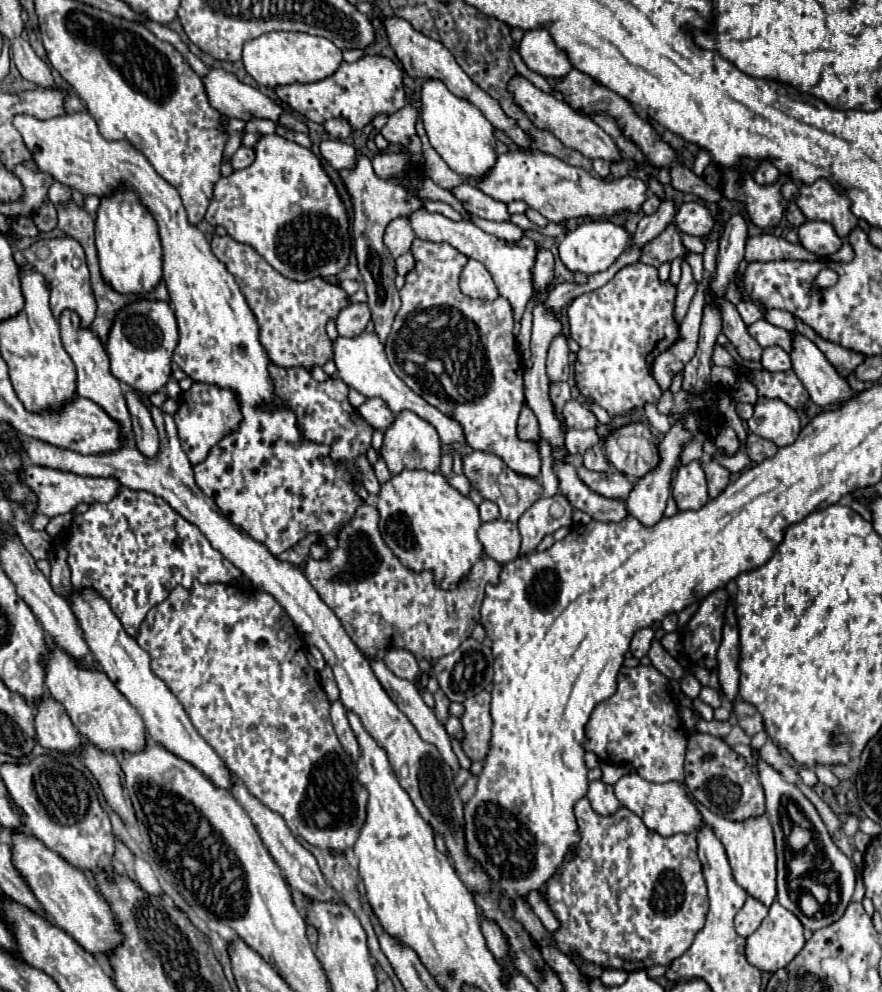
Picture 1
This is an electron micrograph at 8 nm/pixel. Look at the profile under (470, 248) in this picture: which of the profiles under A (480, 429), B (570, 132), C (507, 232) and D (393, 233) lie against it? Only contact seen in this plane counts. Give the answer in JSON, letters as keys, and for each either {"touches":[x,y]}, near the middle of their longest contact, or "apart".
{"A":{"touches":[444,242]},"B":"apart","C":{"touches":[494,234]},"D":{"touches":[412,227]}}

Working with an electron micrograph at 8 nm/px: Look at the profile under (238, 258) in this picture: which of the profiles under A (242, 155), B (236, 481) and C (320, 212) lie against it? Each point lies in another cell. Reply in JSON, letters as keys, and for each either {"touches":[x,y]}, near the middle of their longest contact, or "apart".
{"A":"apart","B":{"touches":[245,299]},"C":{"touches":[270,264]}}

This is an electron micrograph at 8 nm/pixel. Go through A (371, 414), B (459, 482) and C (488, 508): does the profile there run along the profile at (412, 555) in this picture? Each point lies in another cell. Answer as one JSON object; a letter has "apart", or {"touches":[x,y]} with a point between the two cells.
{"A":"apart","B":{"touches":[456,489]},"C":{"touches":[479,512]}}

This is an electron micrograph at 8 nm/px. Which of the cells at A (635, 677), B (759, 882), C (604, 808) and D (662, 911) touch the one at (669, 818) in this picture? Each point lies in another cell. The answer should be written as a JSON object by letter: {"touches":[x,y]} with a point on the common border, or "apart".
{"A":{"touches":[657,782]},"B":{"touches":[698,810]},"C":{"touches":[616,795]},"D":{"touches":[650,828]}}

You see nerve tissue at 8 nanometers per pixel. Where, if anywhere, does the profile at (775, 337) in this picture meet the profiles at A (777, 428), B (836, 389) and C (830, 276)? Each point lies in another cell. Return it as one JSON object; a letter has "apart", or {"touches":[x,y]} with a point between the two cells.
{"A":"apart","B":{"touches":[792,343]},"C":"apart"}

